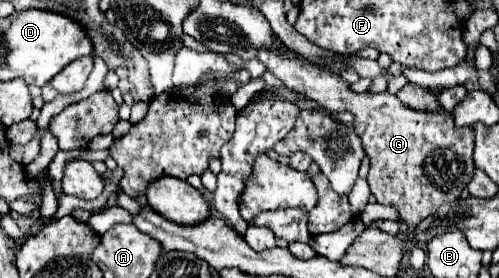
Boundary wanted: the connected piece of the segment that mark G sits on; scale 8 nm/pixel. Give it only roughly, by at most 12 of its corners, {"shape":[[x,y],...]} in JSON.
{"shape":[[269,50],[257,58],[331,114],[349,110],[379,204],[409,228],[457,200],[473,130]]}

